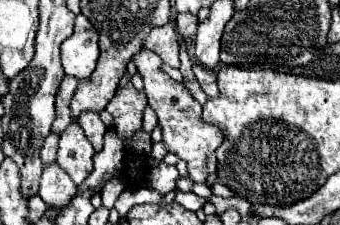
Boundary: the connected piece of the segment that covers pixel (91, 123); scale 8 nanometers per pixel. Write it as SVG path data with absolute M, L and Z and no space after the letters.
M84 111L80 117L78 117L78 123L80 127L84 129L88 141L92 143L94 151L100 151L102 149L102 139L104 139L104 133L106 133L106 125L102 123L100 115L94 113L94 111Z

